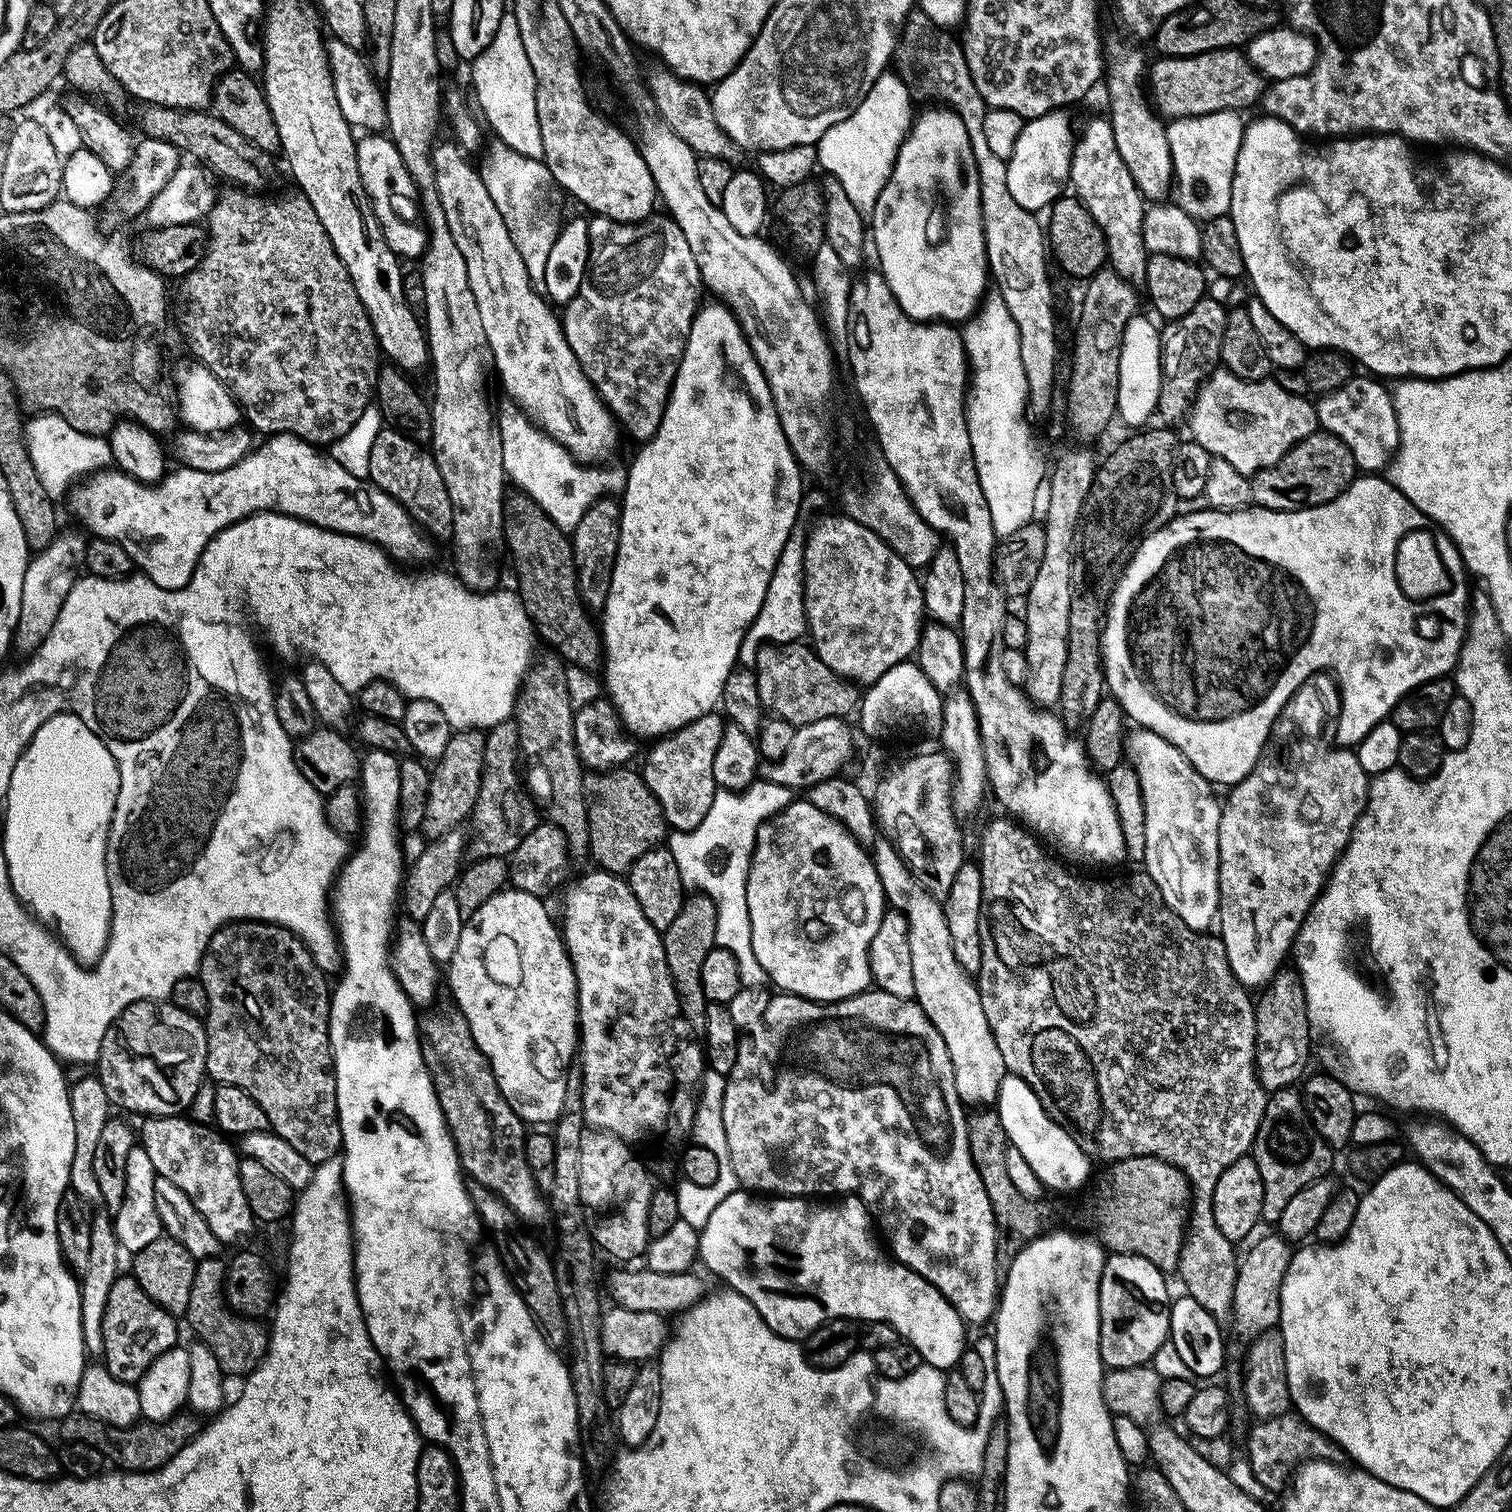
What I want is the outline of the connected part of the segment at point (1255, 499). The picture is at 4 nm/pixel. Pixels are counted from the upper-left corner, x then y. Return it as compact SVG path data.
M1317 430L1302 438L1302 442L1298 442L1282 458L1278 458L1274 466L1266 466L1251 477L1252 504L1279 512L1313 508L1330 502L1338 493L1346 491L1357 475L1354 454L1350 454L1346 442L1342 442L1334 434Z

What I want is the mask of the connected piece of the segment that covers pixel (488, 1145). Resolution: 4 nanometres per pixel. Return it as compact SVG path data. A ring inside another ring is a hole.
M451 999L442 1000L439 1001L440 1008L433 1007L428 1010L433 1010L433 1012L419 1017L420 1049L422 1058L426 1062L426 1070L430 1074L430 1082L434 1086L434 1094L438 1098L438 1106L442 1106L442 1114L448 1124L448 1133L452 1135L456 1151L460 1153L461 1169L471 1179L473 1176L477 1185L487 1188L489 1192L500 1197L506 1207L512 1209L521 1221L528 1220L532 1216L532 1211L539 1206L542 1193L537 1188L534 1178L530 1174L530 1166L526 1162L525 1121L520 1119L520 1115L513 1110L510 1102L506 1102L506 1098L494 1078L490 1062L482 1054L482 1050L478 1050L478 1046L474 1042L474 1034L470 1034L470 1026L466 1022L462 1010L457 1008Z

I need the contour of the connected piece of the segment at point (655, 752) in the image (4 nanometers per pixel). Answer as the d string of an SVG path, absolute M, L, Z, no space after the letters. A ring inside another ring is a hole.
M719 711L707 712L702 718L687 724L685 728L680 728L663 738L657 739L656 744L648 752L648 761L642 767L642 775L648 788L658 798L658 802L664 811L664 818L675 831L689 832L706 818L706 810L714 802L714 794L718 791L716 779L714 778L714 754L718 754L718 744L722 742L722 736L726 727L726 720Z

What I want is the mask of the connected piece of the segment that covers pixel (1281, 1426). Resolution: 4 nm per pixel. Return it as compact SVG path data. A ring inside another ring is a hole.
M1295 1410L1278 1414L1278 1418L1256 1420L1253 1425L1248 1432L1248 1464L1252 1467L1250 1476L1268 1492L1283 1493L1286 1481L1293 1475L1294 1469L1309 1460L1340 1462L1345 1459L1343 1450L1326 1433L1310 1426Z

